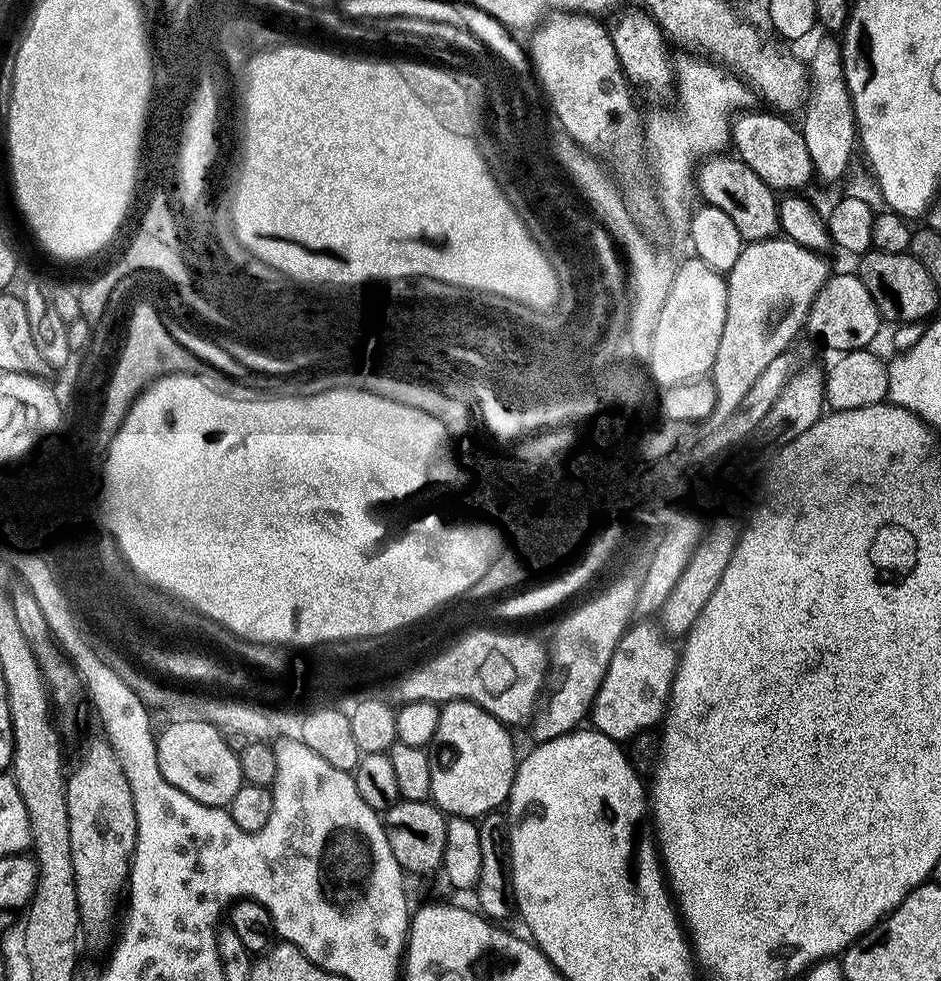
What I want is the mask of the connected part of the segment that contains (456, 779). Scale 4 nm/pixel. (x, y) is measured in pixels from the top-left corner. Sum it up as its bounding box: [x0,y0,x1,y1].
[429,700,518,818]

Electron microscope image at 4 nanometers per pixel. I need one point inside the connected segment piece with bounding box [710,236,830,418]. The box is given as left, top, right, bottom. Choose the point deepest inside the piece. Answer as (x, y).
(770, 289)

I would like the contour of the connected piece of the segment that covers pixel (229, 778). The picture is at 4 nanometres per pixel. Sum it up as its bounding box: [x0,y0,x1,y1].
[155,721,242,808]

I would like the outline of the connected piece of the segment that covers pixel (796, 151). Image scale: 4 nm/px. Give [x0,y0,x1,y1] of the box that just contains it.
[731,111,814,194]

